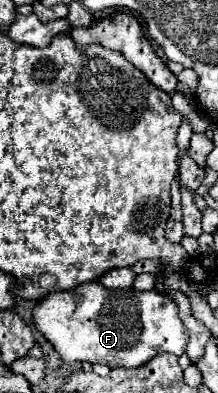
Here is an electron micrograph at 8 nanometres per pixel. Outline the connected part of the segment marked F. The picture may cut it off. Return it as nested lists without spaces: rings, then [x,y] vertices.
[[[84,283],[70,291],[56,291],[42,299],[34,309],[34,323],[38,331],[54,345],[58,355],[72,363],[72,361],[88,361],[88,363],[102,363],[108,367],[138,367],[144,365],[158,353],[174,353],[182,355],[186,351],[188,333],[184,323],[178,317],[176,303],[158,291],[112,291],[104,289],[100,283]]]

